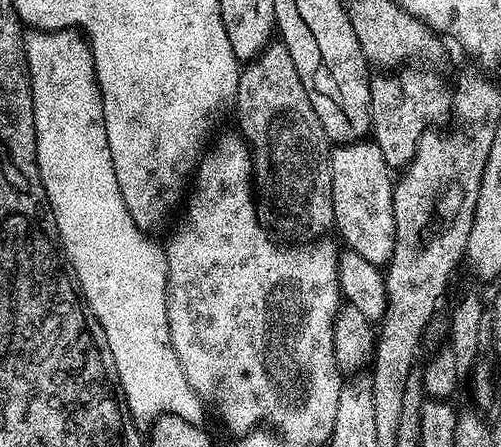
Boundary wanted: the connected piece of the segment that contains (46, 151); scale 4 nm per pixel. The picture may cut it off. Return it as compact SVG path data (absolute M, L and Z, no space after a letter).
M62 29L53 32L32 32L23 45L23 61L29 81L30 105L36 129L36 161L44 198L49 205L55 231L64 256L71 260L72 274L80 294L96 317L115 365L115 369L129 387L141 379L153 383L155 390L169 407L168 410L189 423L200 424L202 402L183 377L177 358L167 340L169 328L165 326L164 286L157 287L153 280L168 278L164 248L155 245L134 223L127 211L126 202L119 192L118 178L113 164L104 155L106 137L102 117L101 91L94 73L93 53L82 32Z

